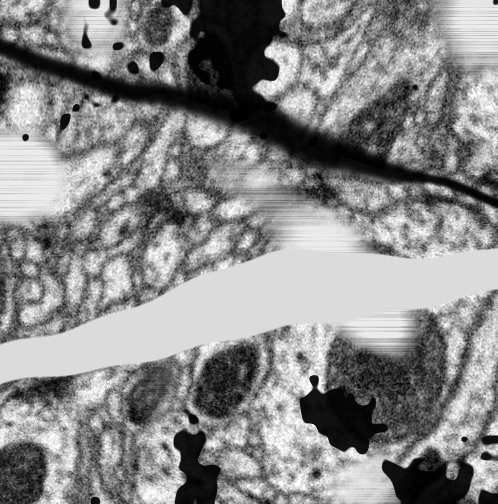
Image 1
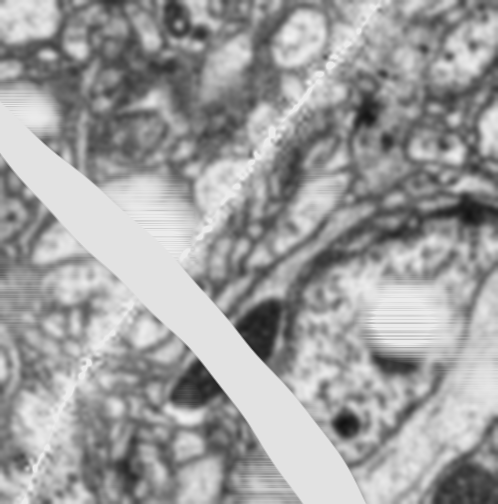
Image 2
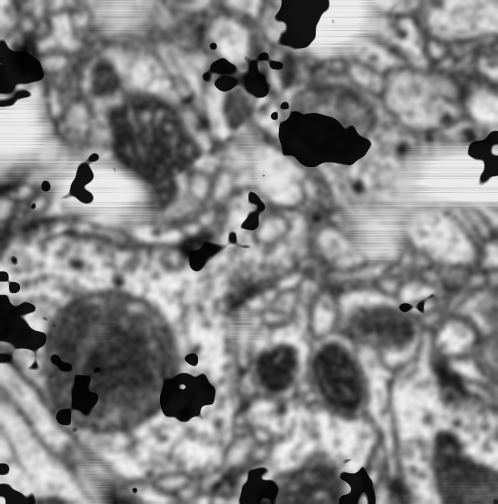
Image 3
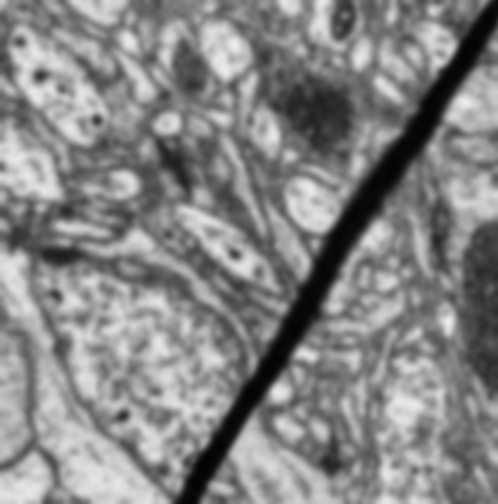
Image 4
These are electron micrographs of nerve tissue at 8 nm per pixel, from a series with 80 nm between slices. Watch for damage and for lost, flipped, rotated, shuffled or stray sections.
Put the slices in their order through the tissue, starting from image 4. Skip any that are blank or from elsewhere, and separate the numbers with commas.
4, 2, 1, 3

